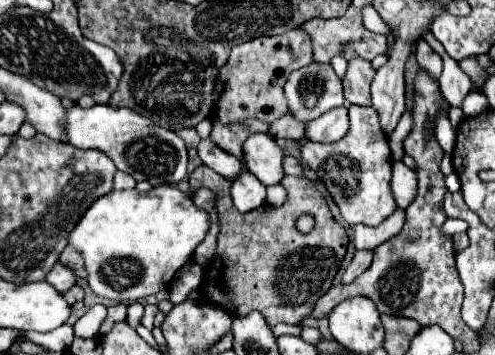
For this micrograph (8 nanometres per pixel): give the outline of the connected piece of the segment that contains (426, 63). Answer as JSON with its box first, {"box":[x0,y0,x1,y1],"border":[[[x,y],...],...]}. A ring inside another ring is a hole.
{"box":[416,40,442,80],"border":[[[426,40],[418,42],[418,50],[416,50],[416,58],[422,70],[426,70],[432,78],[438,80],[442,72],[442,58],[426,44]]]}

